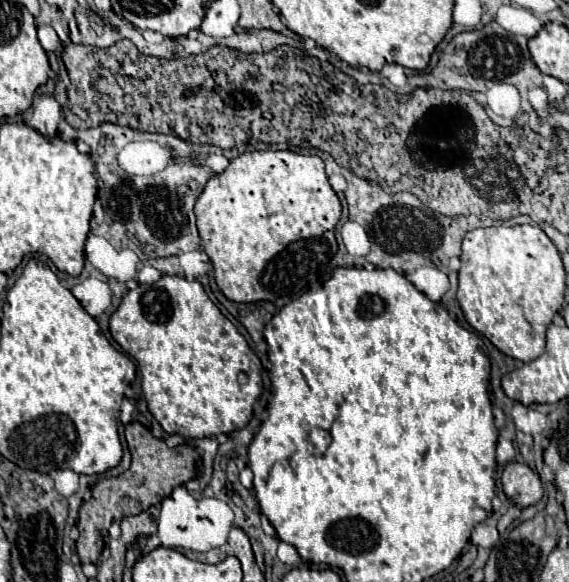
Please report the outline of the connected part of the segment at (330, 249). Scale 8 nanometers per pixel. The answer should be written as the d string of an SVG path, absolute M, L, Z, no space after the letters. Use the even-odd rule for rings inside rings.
M252 151L252 153L242 153L240 157L236 157L234 161L230 161L228 169L220 175L214 175L208 179L204 191L200 193L200 197L196 199L194 211L196 211L197 228L200 231L200 239L202 239L202 247L208 253L212 265L214 265L214 277L216 277L216 285L218 289L230 299L230 301L238 301L238 303L250 303L250 301L276 301L280 297L286 299L296 299L300 295L304 295L306 291L310 291L312 287L322 283L322 269L326 267L328 271L328 263L334 257L338 245L336 245L336 237L334 237L334 227L340 219L340 201L338 195L334 193L334 189L328 183L328 177L324 173L324 163L320 157L316 155L298 155L292 151Z

